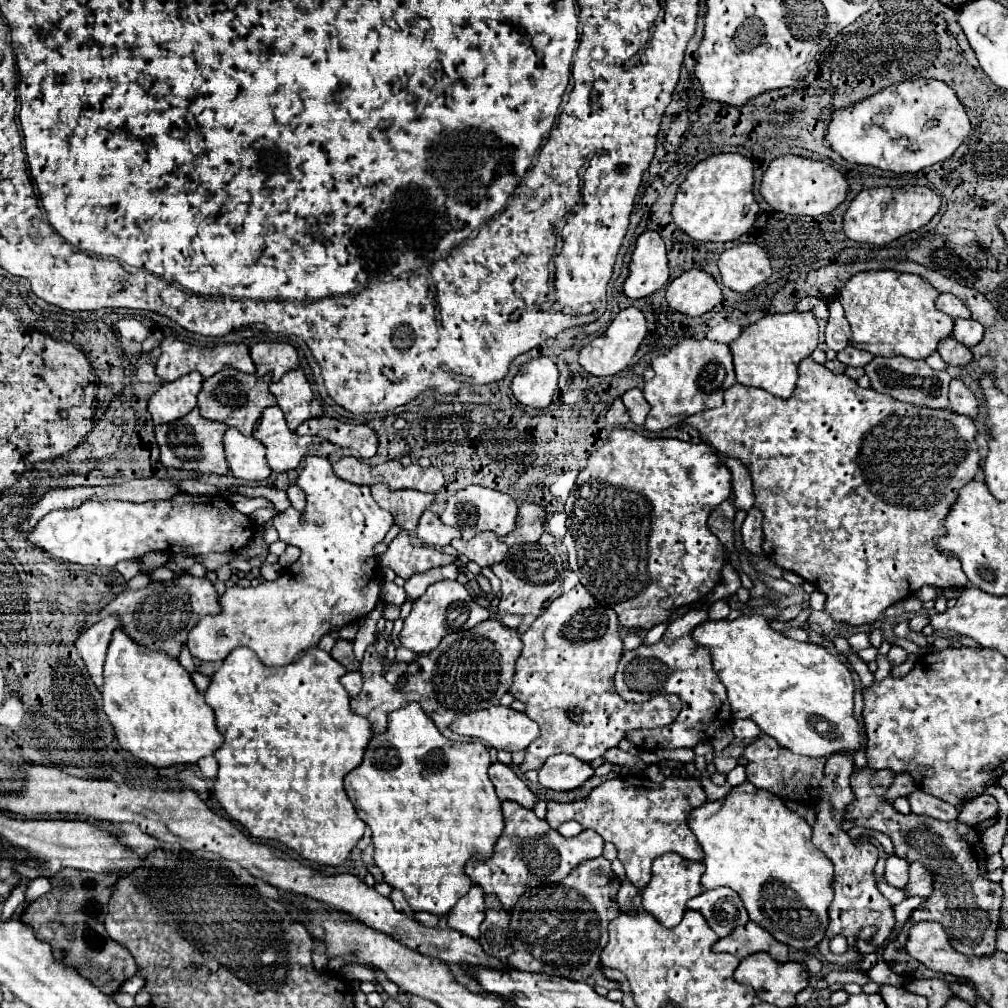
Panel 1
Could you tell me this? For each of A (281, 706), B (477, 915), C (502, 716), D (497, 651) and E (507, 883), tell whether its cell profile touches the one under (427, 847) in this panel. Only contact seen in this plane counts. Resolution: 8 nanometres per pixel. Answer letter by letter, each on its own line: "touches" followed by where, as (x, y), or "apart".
A: touches (346, 791)
B: touches (458, 899)
C: touches (482, 742)
D: touches (403, 706)
E: touches (492, 847)

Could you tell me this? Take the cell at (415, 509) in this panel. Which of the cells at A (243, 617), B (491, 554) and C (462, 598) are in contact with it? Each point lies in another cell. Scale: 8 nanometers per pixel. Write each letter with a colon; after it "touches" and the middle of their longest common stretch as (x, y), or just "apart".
A: touches (380, 506)
B: apart
C: apart

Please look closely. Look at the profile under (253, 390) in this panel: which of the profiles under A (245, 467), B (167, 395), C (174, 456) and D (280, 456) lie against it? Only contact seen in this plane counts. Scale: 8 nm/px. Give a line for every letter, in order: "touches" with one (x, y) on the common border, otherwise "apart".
A: touches (239, 431)
B: touches (198, 392)
C: touches (211, 419)
D: touches (259, 416)

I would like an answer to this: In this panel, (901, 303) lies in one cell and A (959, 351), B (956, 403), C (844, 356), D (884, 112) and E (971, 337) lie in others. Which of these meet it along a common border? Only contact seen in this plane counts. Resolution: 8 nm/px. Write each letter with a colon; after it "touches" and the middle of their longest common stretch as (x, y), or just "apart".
A: touches (941, 340)
B: apart
C: touches (861, 349)
D: apart
E: touches (952, 327)

